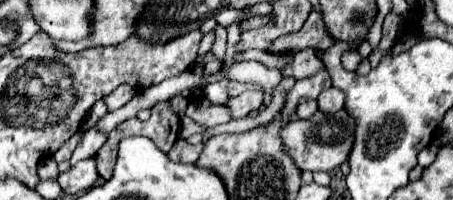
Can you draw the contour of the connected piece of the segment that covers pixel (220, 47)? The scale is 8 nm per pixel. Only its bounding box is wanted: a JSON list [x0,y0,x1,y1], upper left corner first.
[212,26,226,60]

